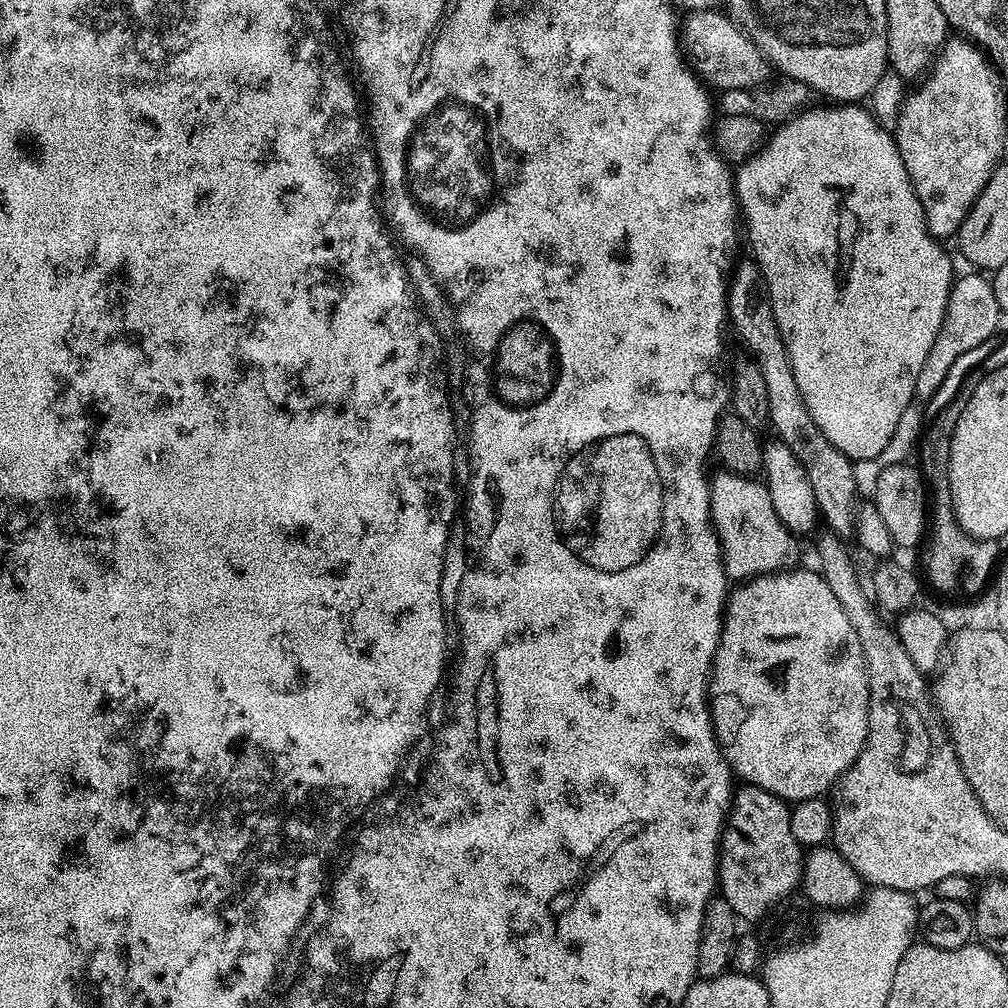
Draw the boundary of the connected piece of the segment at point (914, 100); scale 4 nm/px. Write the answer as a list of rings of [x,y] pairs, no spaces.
[[[964,38],[956,39],[960,40],[949,39],[936,53],[930,71],[919,81],[920,89],[905,95],[894,131],[896,148],[906,166],[906,174],[924,208],[928,232],[937,238],[955,237],[959,233],[965,213],[984,189],[988,173],[1001,159],[1000,151],[1004,148],[1002,81],[987,55],[977,45]]]

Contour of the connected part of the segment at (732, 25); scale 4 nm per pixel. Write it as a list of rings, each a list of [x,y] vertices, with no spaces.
[[[720,10],[689,11],[682,20],[682,51],[705,85],[719,90],[754,88],[765,83],[770,65],[760,47],[731,16]]]

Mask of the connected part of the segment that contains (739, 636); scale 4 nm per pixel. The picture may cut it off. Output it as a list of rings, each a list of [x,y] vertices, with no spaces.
[[[803,566],[791,568],[767,572],[765,576],[753,576],[751,580],[745,580],[731,589],[726,601],[724,629],[720,632],[710,679],[706,685],[710,697],[712,729],[716,731],[716,740],[720,744],[720,752],[728,767],[739,779],[741,776],[744,784],[758,786],[785,802],[823,797],[855,762],[858,754],[864,749],[864,743],[868,741],[868,675],[862,642],[858,638],[856,628],[850,626],[850,618],[846,618],[844,608],[838,602],[838,598],[834,598],[834,590],[830,590],[819,571]]]

